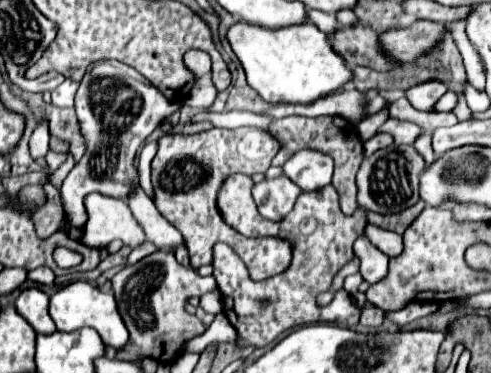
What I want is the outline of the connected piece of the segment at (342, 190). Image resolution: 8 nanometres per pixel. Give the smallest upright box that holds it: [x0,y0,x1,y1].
[268,116,364,214]

